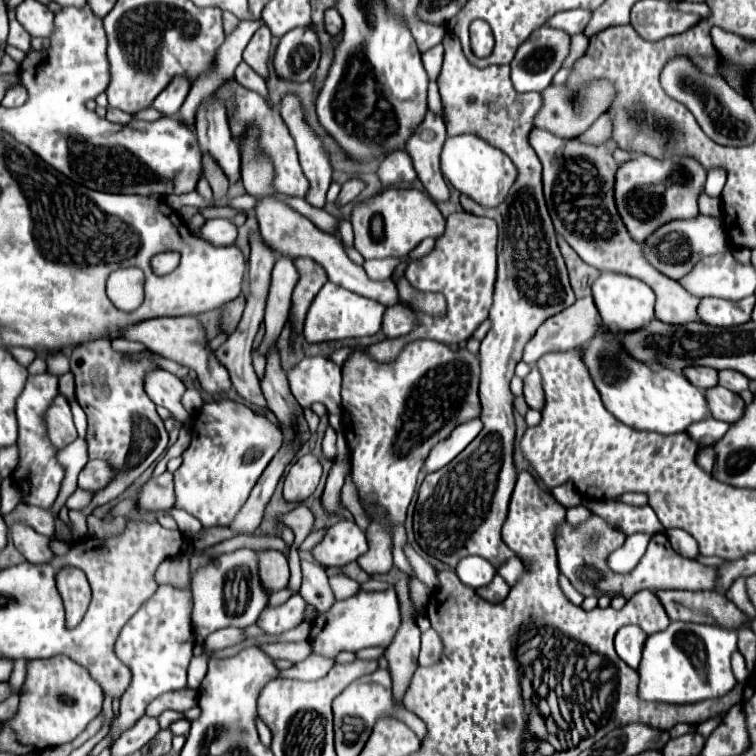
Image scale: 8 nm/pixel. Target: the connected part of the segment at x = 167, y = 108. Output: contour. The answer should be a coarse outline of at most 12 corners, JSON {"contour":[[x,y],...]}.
{"contour":[[174,77],[152,107],[164,117],[180,111],[190,81]]}

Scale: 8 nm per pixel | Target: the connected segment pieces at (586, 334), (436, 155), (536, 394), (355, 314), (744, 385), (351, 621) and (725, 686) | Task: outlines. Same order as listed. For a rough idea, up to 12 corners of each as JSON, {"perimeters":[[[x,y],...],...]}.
{"perimeters":[[[592,295],[540,325],[524,361],[578,349],[602,321]],[[428,111],[406,143],[418,179],[436,201],[448,201],[440,173],[446,127]],[[536,365],[524,377],[528,407],[544,407],[542,379]],[[326,283],[308,343],[376,335],[384,305]],[[718,371],[720,385],[734,393],[748,389],[738,371]],[[394,587],[360,591],[312,621],[312,655],[388,647]],[[672,621],[648,635],[640,697],[698,703],[734,685],[738,635]]]}

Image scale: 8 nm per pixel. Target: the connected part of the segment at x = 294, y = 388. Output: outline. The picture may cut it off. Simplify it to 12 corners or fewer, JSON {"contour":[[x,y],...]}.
{"contour":[[306,357],[288,371],[294,399],[340,413],[340,367]]}

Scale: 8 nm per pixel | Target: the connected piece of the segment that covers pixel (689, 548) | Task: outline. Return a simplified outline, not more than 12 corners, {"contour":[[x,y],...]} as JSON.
{"contour":[[666,529],[680,555],[696,559],[698,543],[682,529]]}

